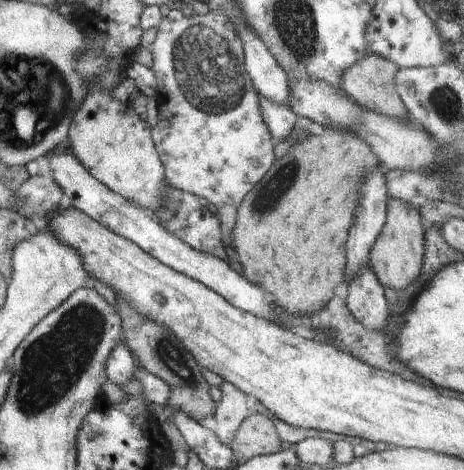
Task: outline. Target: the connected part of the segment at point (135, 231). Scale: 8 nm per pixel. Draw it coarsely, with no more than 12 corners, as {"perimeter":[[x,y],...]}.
{"perimeter":[[74,155],[46,157],[83,212],[233,307],[276,324],[271,299],[226,260],[166,232],[89,175]]}

